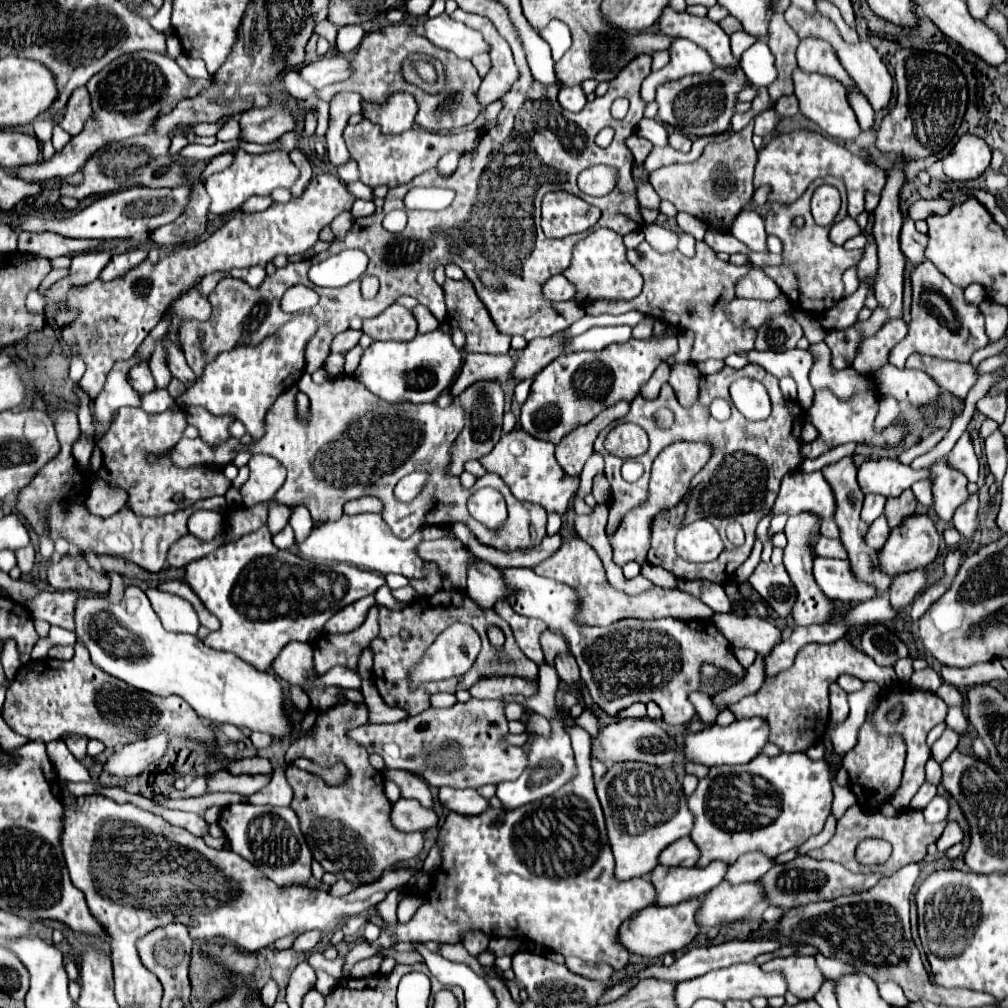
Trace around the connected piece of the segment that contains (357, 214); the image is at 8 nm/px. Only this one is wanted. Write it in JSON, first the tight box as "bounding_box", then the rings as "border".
{"bounding_box":[353,200,375,218],"border":[[[355,200],[353,204],[353,218],[361,218],[361,216],[371,216],[375,212],[375,204],[371,200]]]}

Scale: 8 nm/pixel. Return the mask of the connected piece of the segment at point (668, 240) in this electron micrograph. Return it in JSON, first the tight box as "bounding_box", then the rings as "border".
{"bounding_box":[643,224,679,252],"border":[[[645,224],[643,226],[645,240],[659,252],[673,252],[677,248],[677,240],[679,236],[663,226],[657,224]]]}

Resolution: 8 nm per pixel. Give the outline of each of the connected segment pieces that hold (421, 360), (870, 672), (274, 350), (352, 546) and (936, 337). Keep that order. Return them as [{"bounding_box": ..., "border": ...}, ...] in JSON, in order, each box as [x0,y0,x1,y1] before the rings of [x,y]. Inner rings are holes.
[{"bounding_box":[353,330,461,404],"border":[[[433,330],[427,334],[417,334],[409,342],[373,342],[369,348],[363,350],[353,376],[385,402],[423,404],[433,402],[443,390],[451,386],[461,368],[461,356],[461,350],[453,346],[447,332]]]},{"bounding_box":[729,638,897,752],"border":[[[839,638],[831,644],[807,644],[799,650],[795,664],[781,672],[771,682],[767,680],[759,692],[741,698],[737,704],[729,706],[737,720],[741,718],[767,718],[771,726],[771,742],[783,752],[805,752],[807,746],[819,742],[825,734],[829,722],[829,684],[837,680],[839,674],[859,676],[863,682],[875,680],[881,688],[893,680],[897,682],[893,668],[883,668],[871,662],[869,656],[859,652],[847,638]]]},{"bounding_box":[176,316,317,440],"border":[[[297,316],[287,322],[281,332],[263,340],[259,346],[239,346],[229,352],[221,352],[211,364],[207,364],[201,380],[176,399],[182,409],[203,406],[215,416],[233,416],[247,426],[253,440],[263,438],[265,414],[275,402],[275,394],[283,394],[295,386],[305,370],[305,344],[315,334],[317,322],[311,316]],[[275,382],[283,382],[275,386]],[[277,388],[277,390],[275,390]]]},{"bounding_box":[297,514,423,578],"border":[[[357,514],[343,516],[339,522],[325,522],[315,526],[305,542],[297,548],[303,558],[315,560],[335,560],[359,566],[363,570],[371,570],[377,574],[403,574],[407,578],[423,578],[423,560],[415,554],[415,546],[421,542],[421,528],[411,534],[407,540],[399,540],[391,534],[389,526],[383,522],[379,514]]]},{"bounding_box":[889,260,989,370],"border":[[[923,260],[915,266],[911,272],[911,284],[913,284],[913,304],[911,304],[911,322],[909,332],[891,350],[889,364],[893,364],[899,370],[905,369],[907,356],[913,352],[921,352],[933,358],[943,360],[957,360],[957,362],[969,362],[971,354],[979,348],[985,348],[989,344],[989,338],[985,334],[985,320],[977,306],[967,304],[963,300],[963,288],[955,286],[945,274],[941,274],[931,260]]]}]

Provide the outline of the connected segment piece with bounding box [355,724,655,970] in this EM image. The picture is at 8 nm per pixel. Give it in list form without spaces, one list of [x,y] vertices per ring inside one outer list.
[[[577,724],[567,726],[567,734],[573,742],[577,774],[559,788],[559,792],[531,802],[515,810],[489,808],[477,816],[465,816],[449,812],[445,824],[441,826],[439,850],[441,866],[431,874],[427,890],[421,892],[423,906],[417,908],[413,918],[407,924],[397,924],[397,936],[379,936],[377,942],[359,942],[355,952],[363,958],[375,954],[377,946],[393,946],[395,942],[461,942],[461,936],[467,930],[483,930],[489,938],[517,936],[529,938],[537,944],[543,944],[547,950],[559,952],[565,958],[577,956],[587,962],[605,962],[615,970],[625,968],[629,952],[617,942],[617,928],[631,914],[651,906],[655,890],[645,878],[633,878],[619,882],[613,876],[613,854],[605,836],[605,820],[601,812],[599,798],[593,786],[591,774],[591,736]]]

